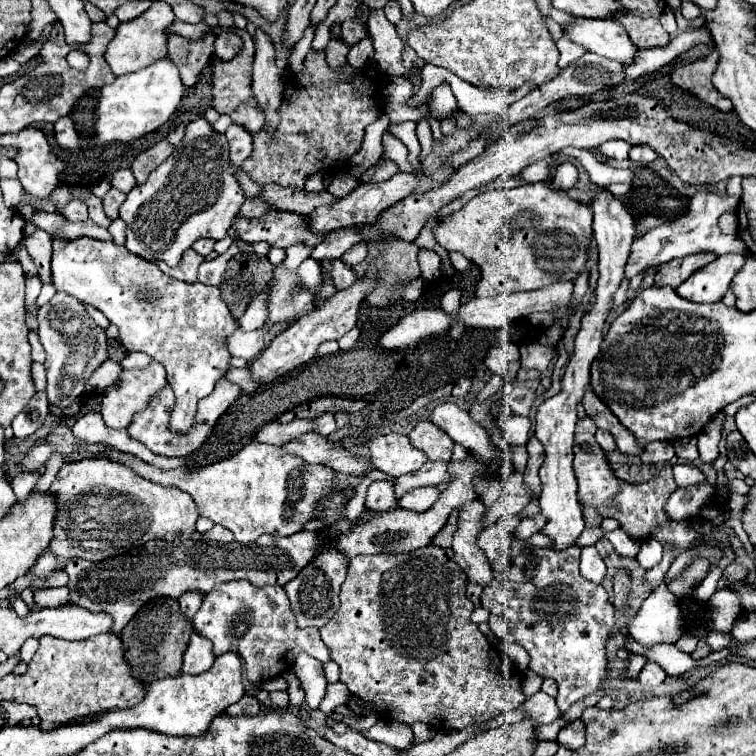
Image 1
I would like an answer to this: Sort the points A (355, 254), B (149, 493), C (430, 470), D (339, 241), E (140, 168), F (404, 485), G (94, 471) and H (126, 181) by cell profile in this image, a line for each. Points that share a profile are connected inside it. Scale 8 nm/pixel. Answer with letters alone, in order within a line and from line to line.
A
B G
C F
D
E
H

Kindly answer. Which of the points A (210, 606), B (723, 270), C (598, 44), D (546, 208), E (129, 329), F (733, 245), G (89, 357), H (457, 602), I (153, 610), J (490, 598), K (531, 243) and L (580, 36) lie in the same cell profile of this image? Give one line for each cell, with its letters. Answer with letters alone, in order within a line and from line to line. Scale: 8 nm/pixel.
A
B
C L
D K
E
F
G
H
I
J

